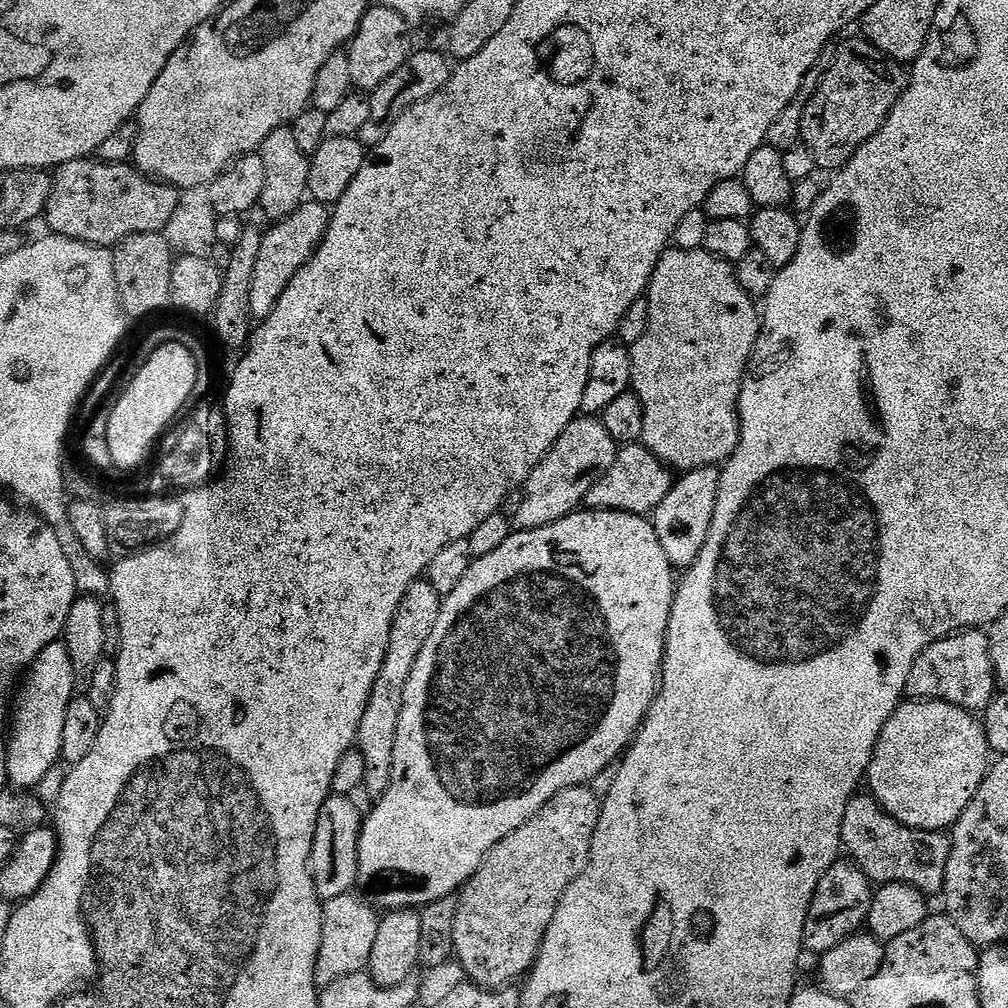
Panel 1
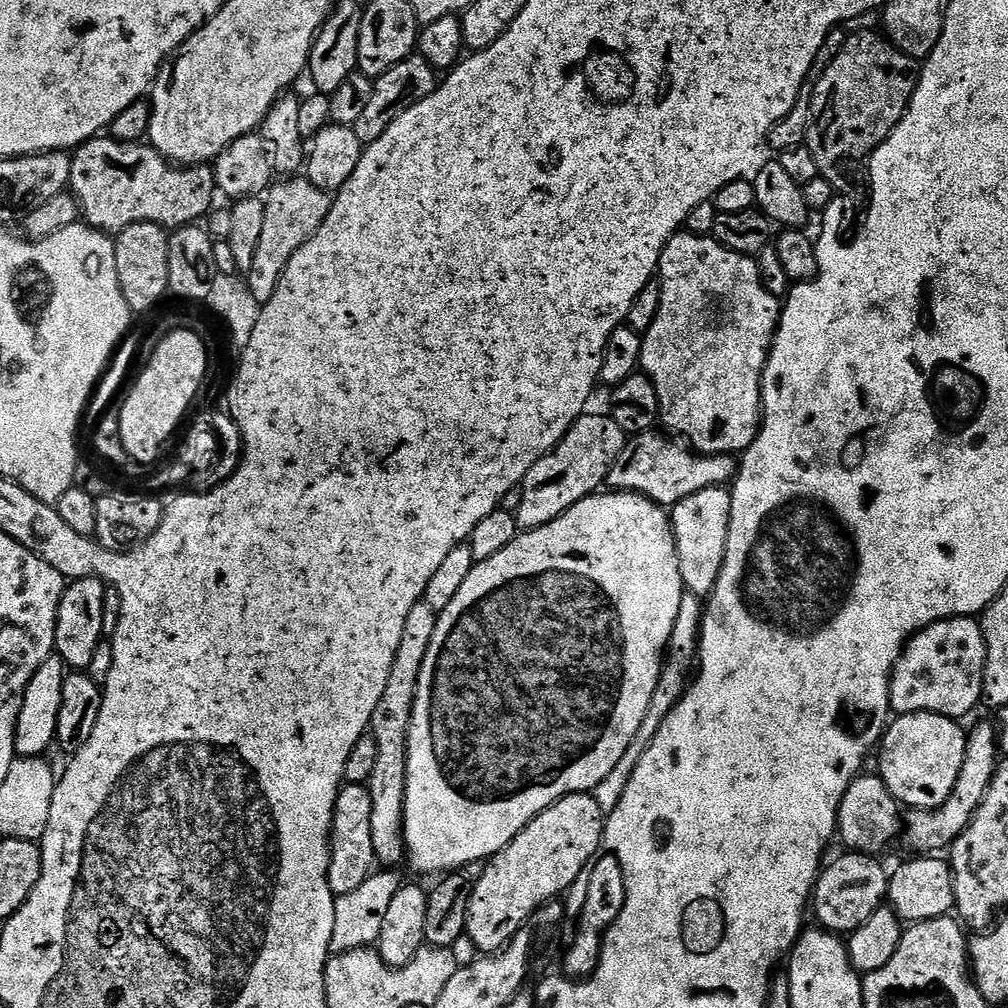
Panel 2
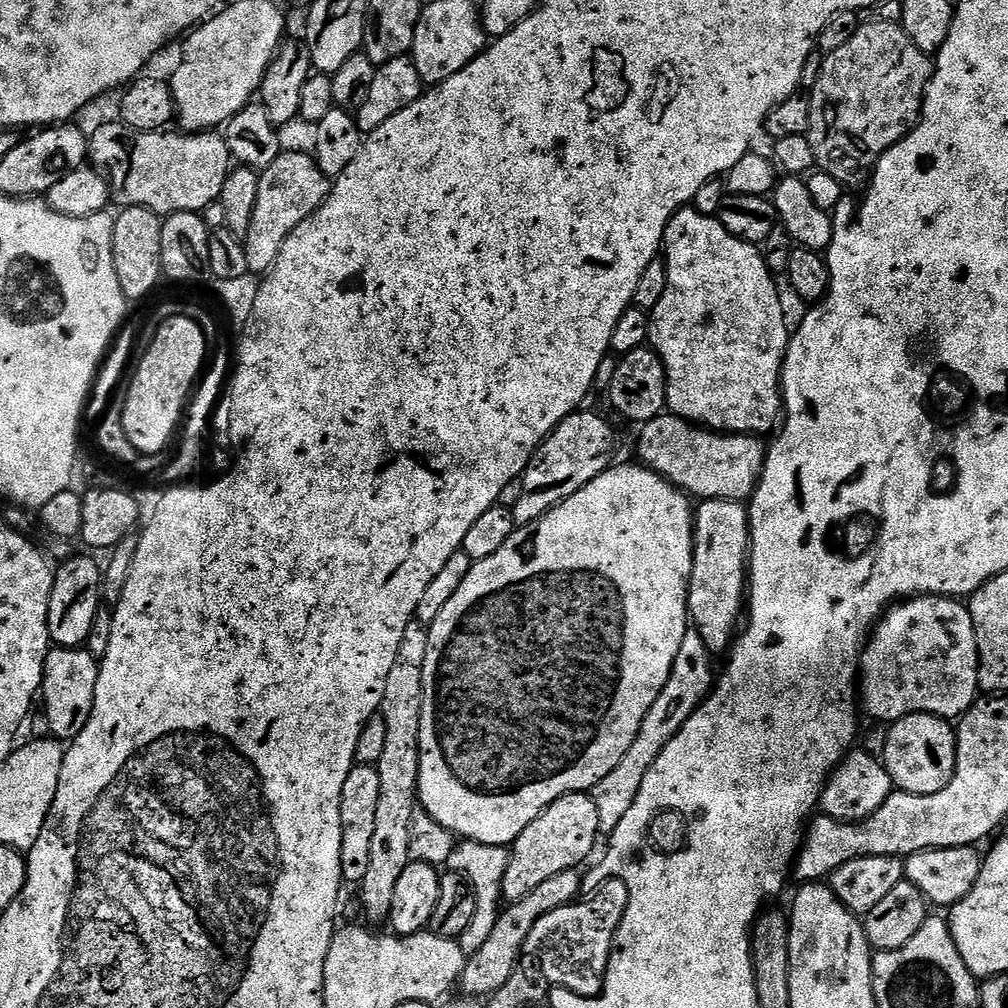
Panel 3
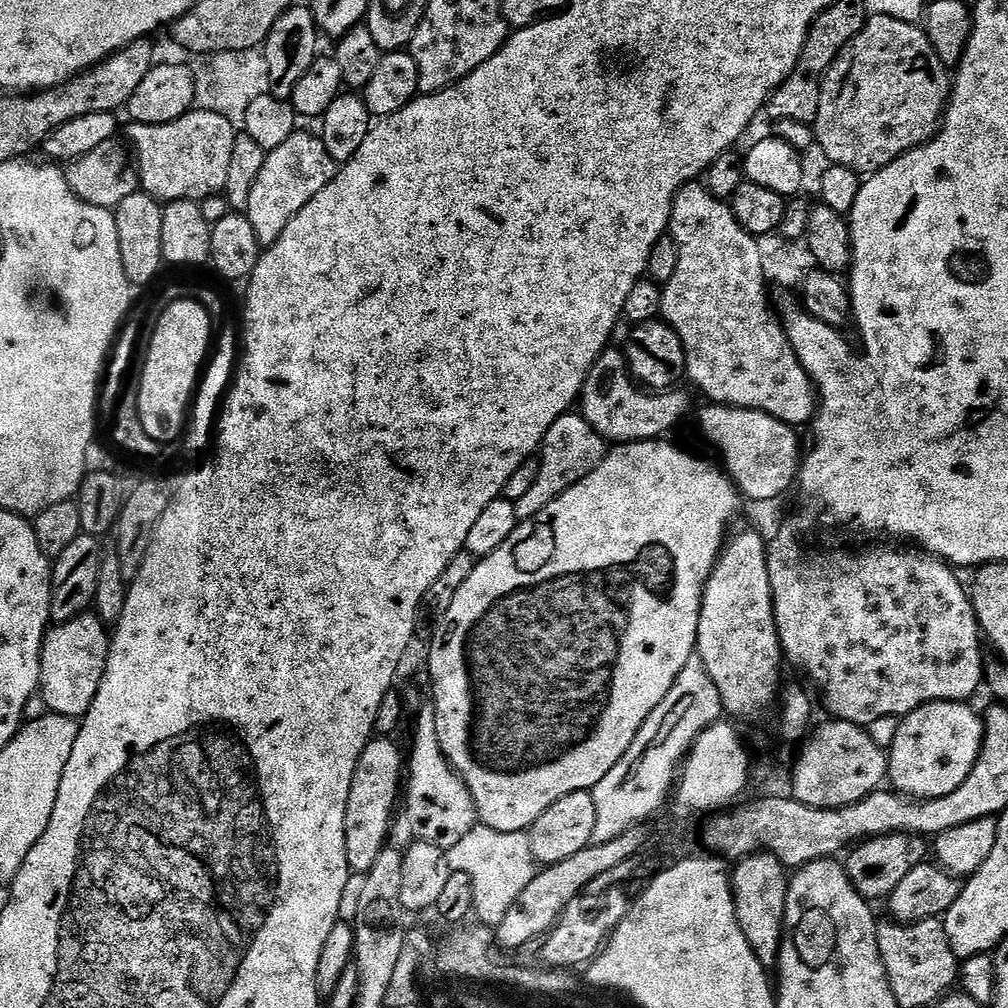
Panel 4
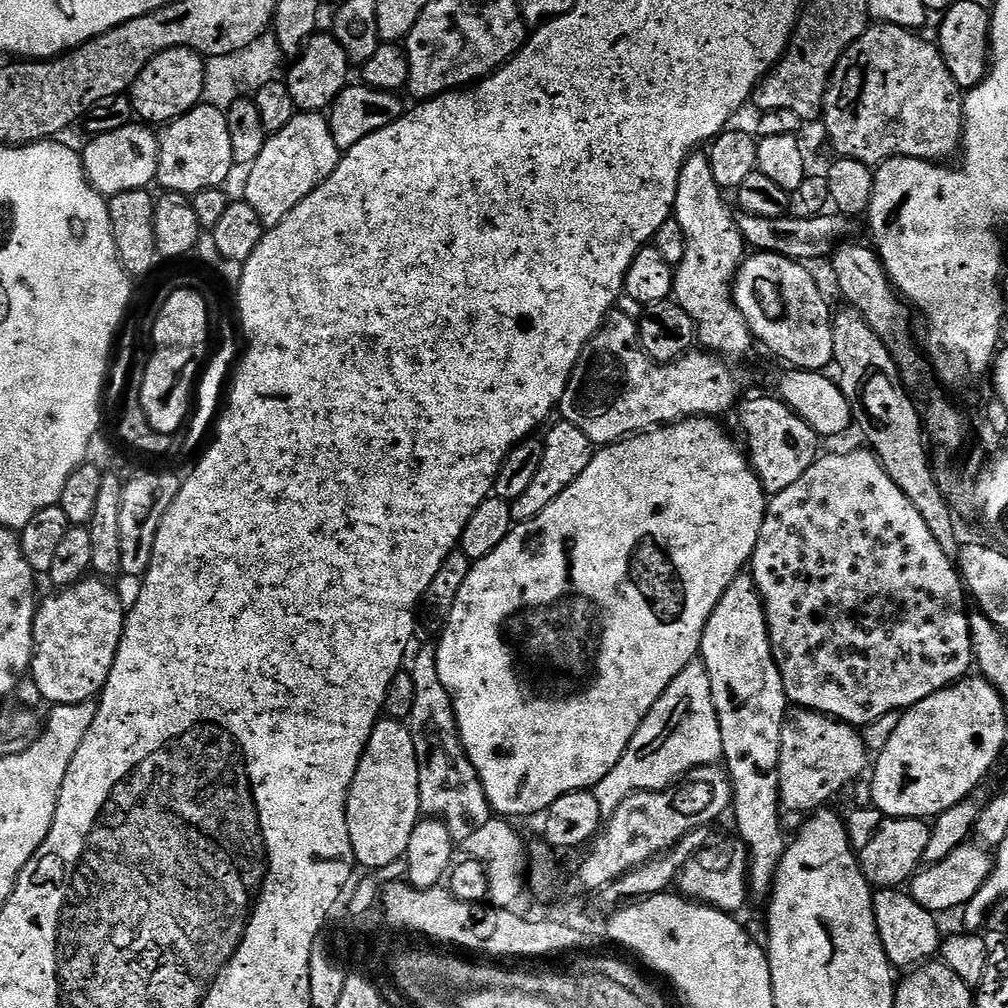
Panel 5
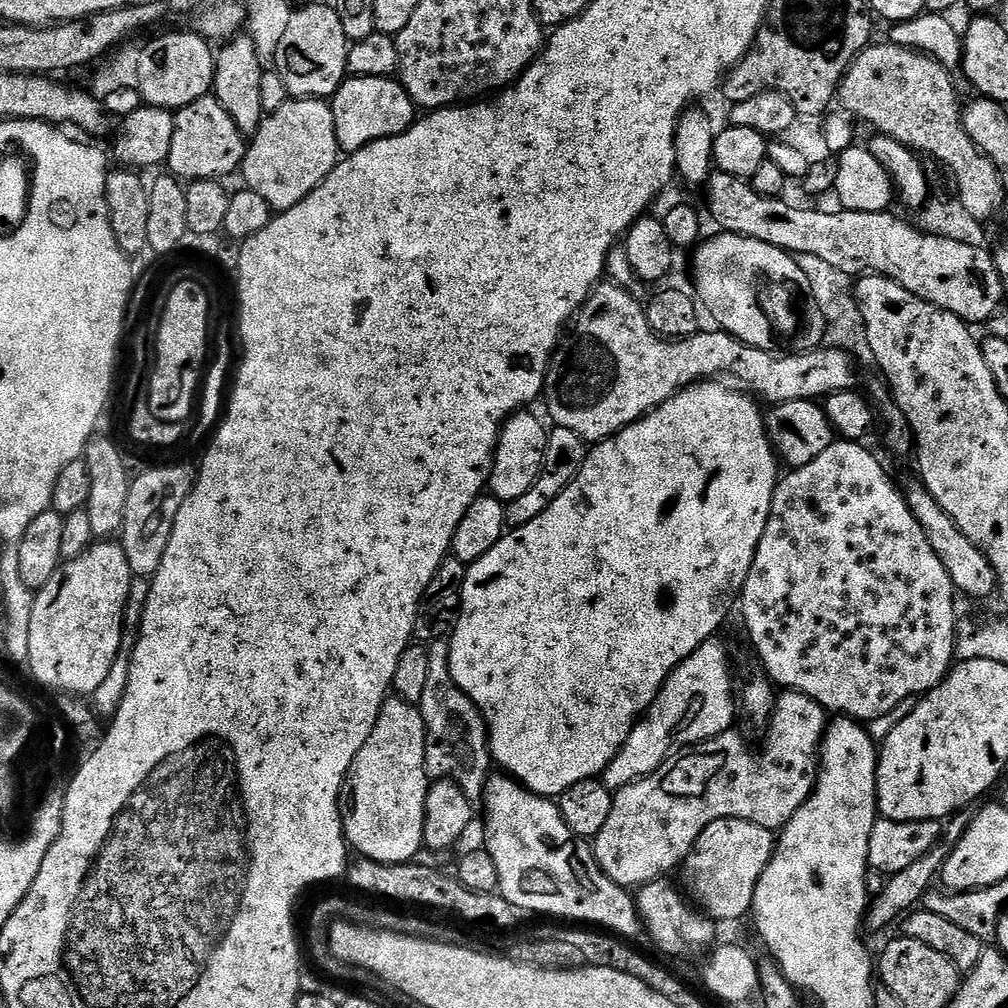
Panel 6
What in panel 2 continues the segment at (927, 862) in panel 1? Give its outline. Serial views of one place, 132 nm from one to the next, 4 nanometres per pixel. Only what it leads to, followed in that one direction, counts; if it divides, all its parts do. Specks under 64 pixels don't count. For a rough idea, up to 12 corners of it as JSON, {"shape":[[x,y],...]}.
{"shape":[[879,776],[850,782],[838,840],[880,854],[897,843],[902,808]]}

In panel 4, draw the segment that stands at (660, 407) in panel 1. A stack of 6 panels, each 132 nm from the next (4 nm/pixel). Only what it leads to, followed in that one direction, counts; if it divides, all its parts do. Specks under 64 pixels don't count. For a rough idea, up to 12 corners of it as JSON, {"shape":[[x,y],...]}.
{"shape":[[673,198],[660,316],[705,401],[811,425],[757,237]]}

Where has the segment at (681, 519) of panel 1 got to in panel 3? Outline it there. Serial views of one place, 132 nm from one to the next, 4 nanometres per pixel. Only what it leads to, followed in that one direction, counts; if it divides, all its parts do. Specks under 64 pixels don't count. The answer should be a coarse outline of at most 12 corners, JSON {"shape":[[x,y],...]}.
{"shape":[[741,501],[695,509],[688,614],[727,653],[746,612]]}

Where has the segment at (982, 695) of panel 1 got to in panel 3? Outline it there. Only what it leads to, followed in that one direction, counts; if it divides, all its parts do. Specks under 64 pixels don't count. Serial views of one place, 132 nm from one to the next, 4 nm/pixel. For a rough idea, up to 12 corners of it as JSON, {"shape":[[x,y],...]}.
{"shape":[[967,603],[876,621],[858,692],[876,722],[959,718],[980,692]]}

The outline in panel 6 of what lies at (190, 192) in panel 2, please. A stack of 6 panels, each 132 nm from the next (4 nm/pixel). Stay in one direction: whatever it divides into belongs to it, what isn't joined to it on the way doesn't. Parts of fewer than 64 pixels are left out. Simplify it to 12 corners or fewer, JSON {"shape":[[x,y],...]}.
{"shape":[[209,94],[174,115],[166,168],[181,182],[220,180],[246,138]]}

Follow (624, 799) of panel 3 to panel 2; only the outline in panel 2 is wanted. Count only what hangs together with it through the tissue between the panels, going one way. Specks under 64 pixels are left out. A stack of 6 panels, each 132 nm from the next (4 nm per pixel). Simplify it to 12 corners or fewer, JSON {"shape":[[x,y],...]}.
{"shape":[[686,590],[658,686],[630,750],[594,789],[606,814],[638,758],[689,686],[698,660],[701,597]]}

